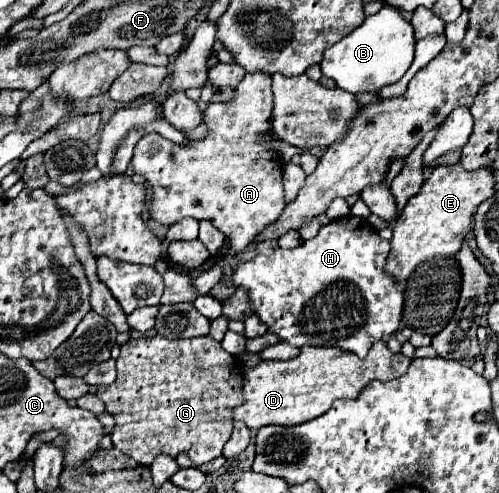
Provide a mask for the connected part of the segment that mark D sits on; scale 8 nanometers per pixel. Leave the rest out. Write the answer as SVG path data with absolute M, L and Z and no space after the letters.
M376 341L372 345L368 357L360 359L350 351L338 347L304 347L296 359L290 361L262 361L258 367L248 369L244 373L244 399L246 403L234 409L234 421L244 421L250 429L260 429L264 425L284 425L294 427L324 415L336 399L356 399L360 391L374 379L378 381L392 381L406 373L412 359L404 357L402 353L392 353L384 341Z

